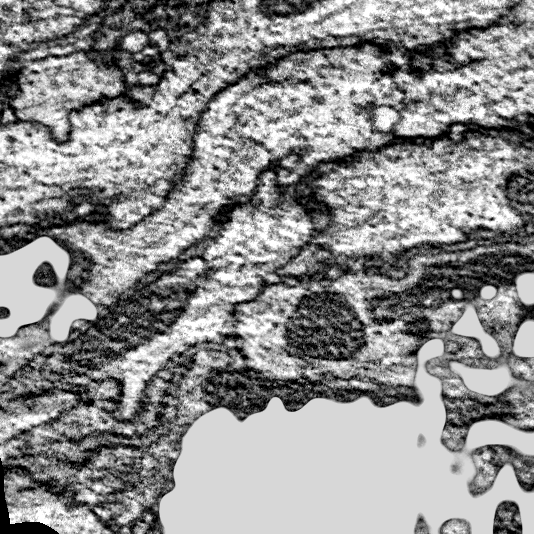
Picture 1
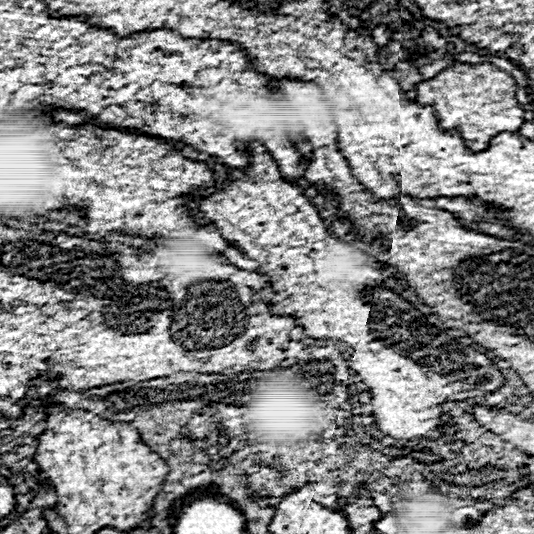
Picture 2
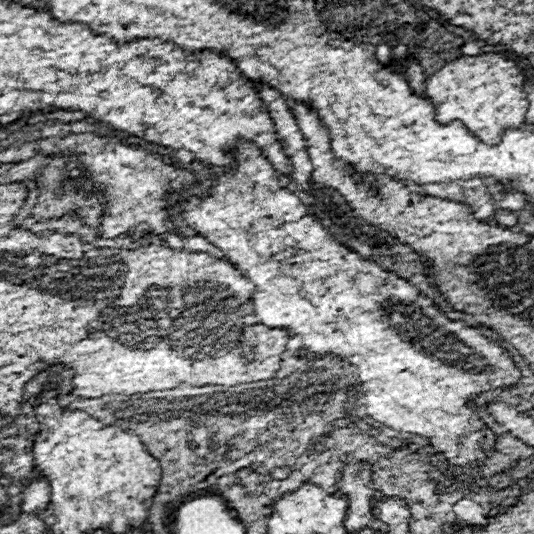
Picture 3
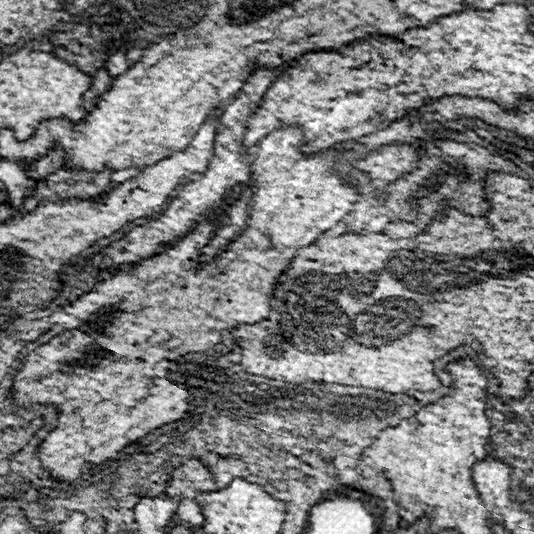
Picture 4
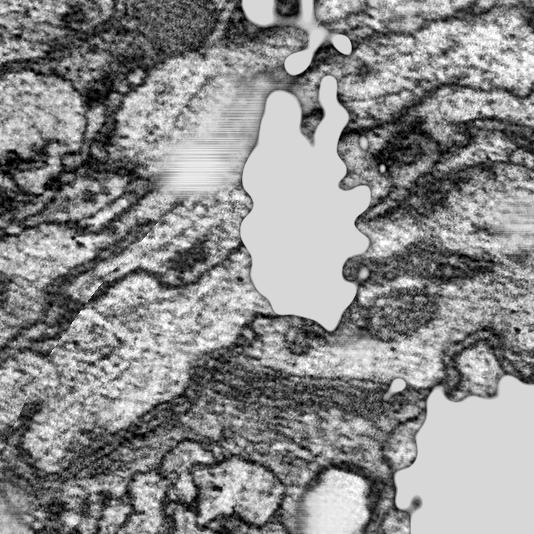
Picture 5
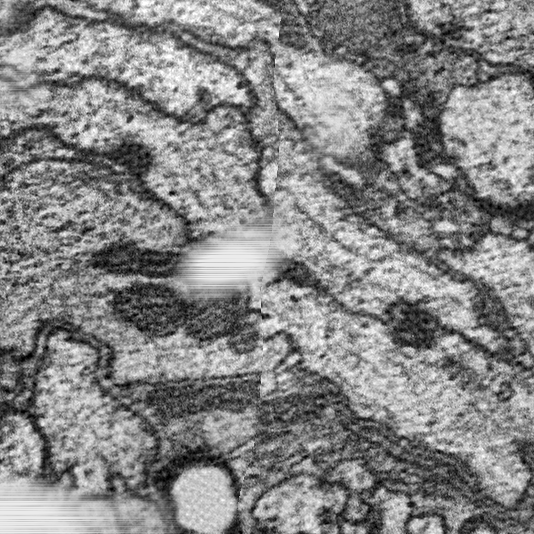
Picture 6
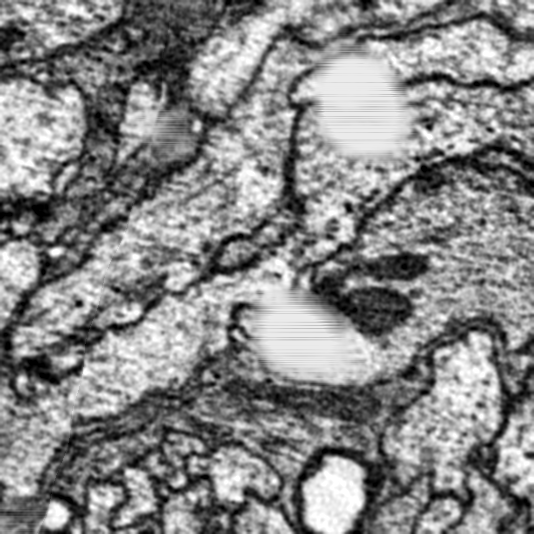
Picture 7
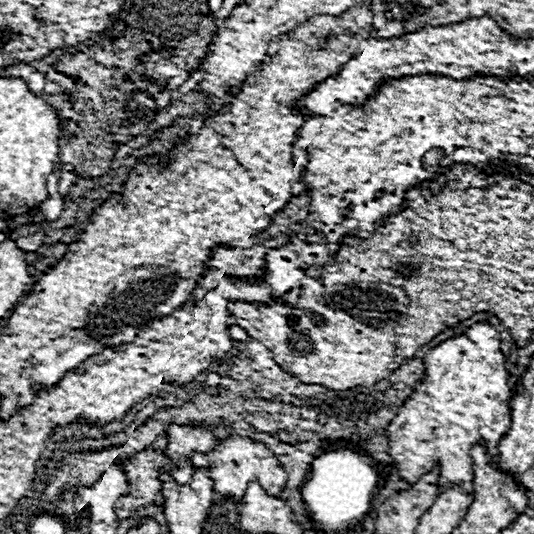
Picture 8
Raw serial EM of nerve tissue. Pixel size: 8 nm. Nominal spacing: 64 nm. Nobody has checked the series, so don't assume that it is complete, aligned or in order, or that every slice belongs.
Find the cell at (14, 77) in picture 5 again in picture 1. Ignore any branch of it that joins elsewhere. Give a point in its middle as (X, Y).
(50, 89)

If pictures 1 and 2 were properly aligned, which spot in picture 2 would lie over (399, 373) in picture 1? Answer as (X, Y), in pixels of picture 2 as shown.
(136, 364)

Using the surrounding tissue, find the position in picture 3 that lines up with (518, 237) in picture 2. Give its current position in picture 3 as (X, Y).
(520, 228)

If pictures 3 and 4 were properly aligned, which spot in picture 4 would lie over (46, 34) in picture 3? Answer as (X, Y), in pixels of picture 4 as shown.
(475, 29)

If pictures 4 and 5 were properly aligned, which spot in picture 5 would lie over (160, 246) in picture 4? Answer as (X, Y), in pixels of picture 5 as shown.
(179, 240)

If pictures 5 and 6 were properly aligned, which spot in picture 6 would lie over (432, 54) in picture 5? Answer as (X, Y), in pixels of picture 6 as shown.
(110, 51)

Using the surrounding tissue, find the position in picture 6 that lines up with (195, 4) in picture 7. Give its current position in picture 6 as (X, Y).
(338, 27)

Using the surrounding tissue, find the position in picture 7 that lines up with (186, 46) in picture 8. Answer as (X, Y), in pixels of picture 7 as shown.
(194, 29)

